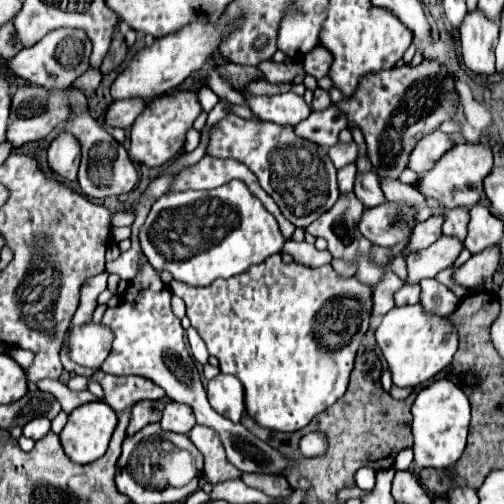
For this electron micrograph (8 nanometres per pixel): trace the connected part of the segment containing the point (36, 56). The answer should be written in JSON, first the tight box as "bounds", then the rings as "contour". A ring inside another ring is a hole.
{"bounds":[6,28,90,88],"contour":[[[62,28],[62,30],[54,30],[48,36],[44,36],[38,44],[34,44],[32,48],[24,48],[20,50],[14,58],[10,58],[6,62],[6,68],[22,78],[26,84],[32,86],[44,86],[44,88],[68,88],[72,86],[72,82],[86,72],[88,68],[88,56],[90,56],[90,40],[86,38],[86,34],[82,30],[70,30],[70,28]]]}

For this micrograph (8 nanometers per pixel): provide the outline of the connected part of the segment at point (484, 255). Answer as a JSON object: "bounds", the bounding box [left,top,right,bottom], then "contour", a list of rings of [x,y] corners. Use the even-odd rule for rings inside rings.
{"bounds":[452,246,500,290],"contour":[[[492,246],[480,254],[474,254],[460,268],[454,268],[452,280],[464,286],[466,290],[472,290],[472,288],[482,286],[482,282],[490,278],[498,270],[498,266],[500,266],[500,250],[498,246]]]}

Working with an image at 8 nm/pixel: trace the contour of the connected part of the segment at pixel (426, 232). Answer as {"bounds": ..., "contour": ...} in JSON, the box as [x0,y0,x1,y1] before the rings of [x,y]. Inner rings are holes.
{"bounds":[402,214,444,258],"contour":[[[444,214],[432,216],[432,218],[428,218],[426,222],[416,224],[416,228],[414,228],[414,232],[412,232],[412,238],[410,238],[410,242],[406,244],[402,256],[406,258],[410,252],[424,250],[424,248],[428,248],[432,242],[436,242],[436,240],[440,238],[440,234],[442,234],[442,230],[440,230],[440,228],[442,228],[442,222],[444,222]]]}

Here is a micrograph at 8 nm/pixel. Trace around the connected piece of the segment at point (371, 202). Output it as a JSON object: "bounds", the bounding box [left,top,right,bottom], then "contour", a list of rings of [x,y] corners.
{"bounds":[354,172,386,208],"contour":[[[376,172],[358,174],[358,176],[356,176],[356,184],[354,184],[354,194],[356,194],[356,198],[360,198],[360,202],[362,202],[366,208],[380,206],[380,204],[386,202]]]}

